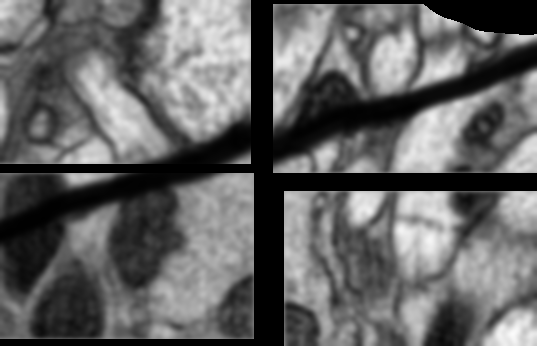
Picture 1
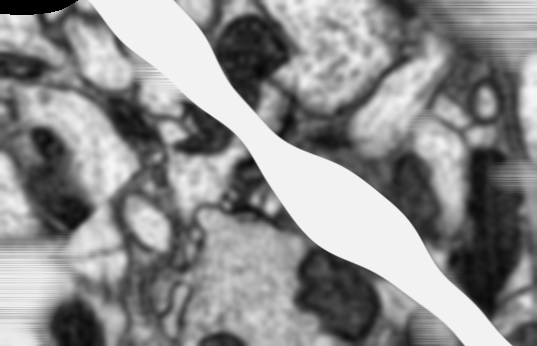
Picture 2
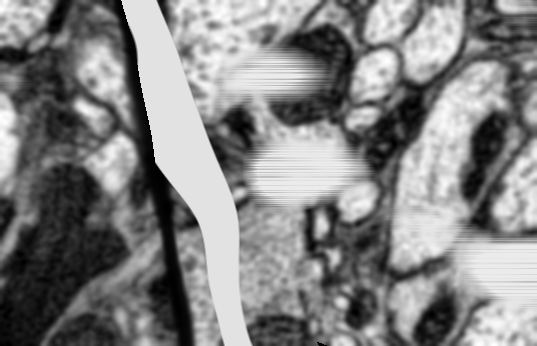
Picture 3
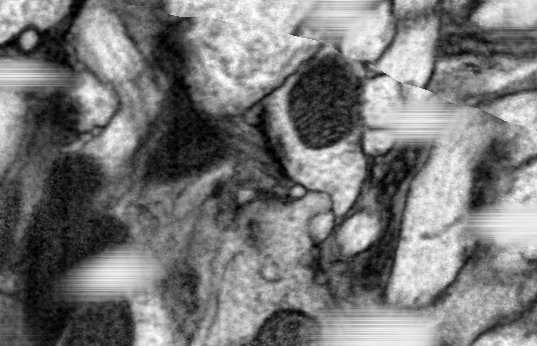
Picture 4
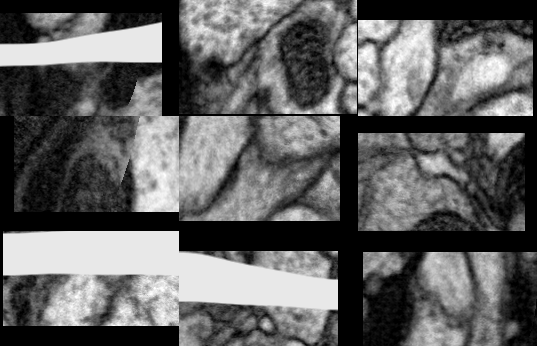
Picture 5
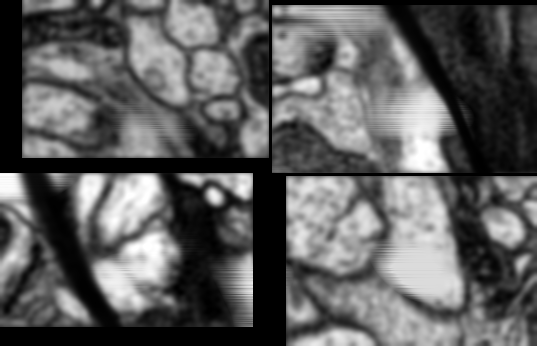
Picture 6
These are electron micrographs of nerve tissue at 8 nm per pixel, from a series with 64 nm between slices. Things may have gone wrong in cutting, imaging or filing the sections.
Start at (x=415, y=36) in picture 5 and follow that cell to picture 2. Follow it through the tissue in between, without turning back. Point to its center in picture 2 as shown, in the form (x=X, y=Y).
(x=102, y=65)

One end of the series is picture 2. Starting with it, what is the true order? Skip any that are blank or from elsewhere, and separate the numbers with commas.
2, 1, 3, 4, 6, 5

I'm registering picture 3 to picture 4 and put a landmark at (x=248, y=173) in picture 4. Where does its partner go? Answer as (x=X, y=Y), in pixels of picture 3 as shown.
(x=238, y=176)

